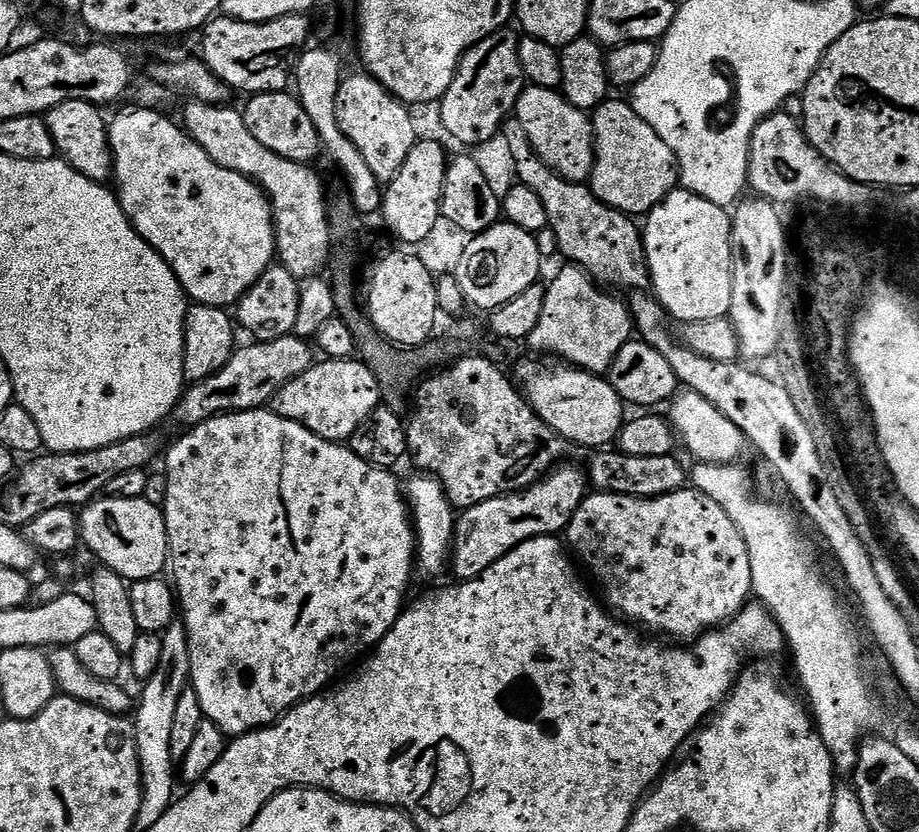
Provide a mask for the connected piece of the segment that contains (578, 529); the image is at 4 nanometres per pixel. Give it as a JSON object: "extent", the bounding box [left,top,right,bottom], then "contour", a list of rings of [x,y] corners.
{"extent":[567,486,753,642],"contour":[[[685,486],[674,494],[656,496],[653,500],[619,496],[613,492],[585,495],[568,523],[567,536],[570,548],[572,543],[571,551],[580,555],[581,562],[600,583],[604,591],[603,603],[617,617],[676,642],[695,641],[705,632],[727,624],[753,595],[750,550],[746,550],[746,538],[742,538],[738,526],[730,522],[730,514],[726,514],[714,498],[706,498],[706,494],[691,486]]]}

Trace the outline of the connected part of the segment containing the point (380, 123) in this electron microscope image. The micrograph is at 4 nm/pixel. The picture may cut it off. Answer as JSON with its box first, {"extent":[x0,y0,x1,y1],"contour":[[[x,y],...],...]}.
{"extent":[337,74,418,186],"contour":[[[359,74],[360,76],[345,75],[340,84],[337,94],[337,120],[338,126],[346,134],[350,141],[354,142],[354,147],[362,154],[363,161],[370,168],[371,173],[377,179],[381,186],[386,186],[398,173],[402,170],[402,166],[406,162],[406,158],[410,154],[410,150],[414,150],[414,146],[418,143],[418,135],[416,136],[416,124],[412,121],[409,105],[406,105],[398,99],[394,94],[390,94],[385,90],[378,81],[367,74]]]}

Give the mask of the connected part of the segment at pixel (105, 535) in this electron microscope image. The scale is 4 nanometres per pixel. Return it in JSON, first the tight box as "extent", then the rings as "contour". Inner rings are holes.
{"extent":[79,498,169,582],"contour":[[[97,498],[79,513],[80,538],[105,568],[117,572],[125,582],[155,580],[169,567],[168,535],[162,508],[143,498]]]}

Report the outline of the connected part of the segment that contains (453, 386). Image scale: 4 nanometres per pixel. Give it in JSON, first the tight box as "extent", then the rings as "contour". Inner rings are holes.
{"extent":[406,354,566,510],"contour":[[[469,354],[455,364],[449,364],[447,368],[437,371],[435,374],[429,375],[420,381],[415,393],[414,399],[410,404],[410,413],[406,420],[408,429],[408,456],[417,464],[421,473],[434,476],[438,483],[444,487],[444,492],[448,496],[453,509],[463,510],[473,508],[476,504],[486,502],[490,498],[498,498],[499,496],[508,496],[511,492],[520,492],[524,488],[529,488],[532,484],[544,479],[553,468],[561,463],[560,460],[564,456],[564,448],[566,442],[558,433],[550,426],[546,426],[546,422],[542,422],[542,418],[535,410],[529,406],[528,401],[524,399],[523,391],[514,383],[513,377],[508,376],[500,369],[501,365],[497,361],[489,360],[483,354]]]}

